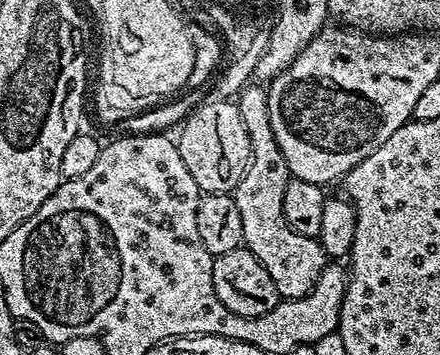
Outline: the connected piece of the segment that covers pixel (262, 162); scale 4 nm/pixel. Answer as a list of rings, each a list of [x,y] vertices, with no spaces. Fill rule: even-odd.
[[[249,82],[238,97],[238,107],[242,122],[246,122],[246,132],[252,139],[252,161],[248,164],[242,182],[235,190],[238,214],[242,214],[243,247],[249,248],[266,266],[278,294],[285,300],[302,298],[314,290],[326,263],[324,247],[315,236],[303,236],[294,231],[282,214],[282,194],[290,179],[288,163],[274,138],[274,126],[270,126],[268,93],[259,83]]]

